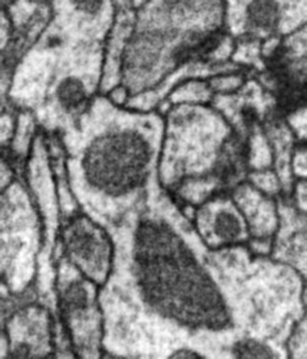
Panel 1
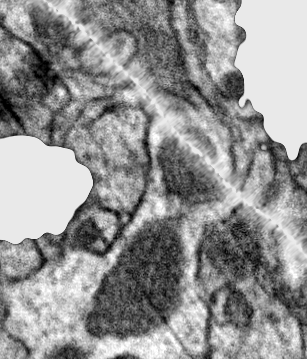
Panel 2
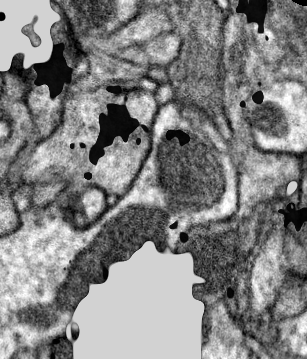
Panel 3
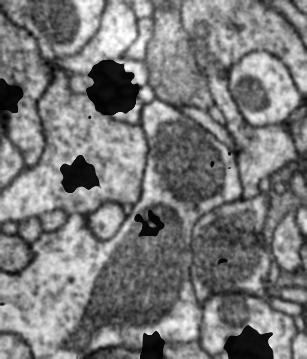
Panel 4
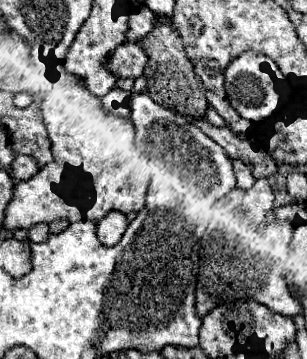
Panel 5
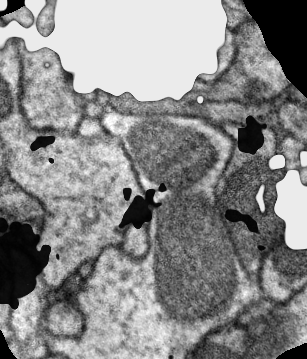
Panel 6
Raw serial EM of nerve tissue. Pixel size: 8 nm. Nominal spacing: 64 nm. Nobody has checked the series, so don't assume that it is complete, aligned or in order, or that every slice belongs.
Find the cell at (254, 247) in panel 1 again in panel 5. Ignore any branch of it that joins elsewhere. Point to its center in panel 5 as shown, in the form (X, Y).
(41, 233)

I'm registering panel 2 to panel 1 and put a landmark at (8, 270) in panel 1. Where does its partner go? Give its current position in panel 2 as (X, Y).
(305, 275)

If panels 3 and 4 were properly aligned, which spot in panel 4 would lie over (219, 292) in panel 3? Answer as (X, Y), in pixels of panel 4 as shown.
(246, 271)

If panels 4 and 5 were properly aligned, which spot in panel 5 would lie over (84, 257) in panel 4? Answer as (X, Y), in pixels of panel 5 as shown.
(89, 264)

